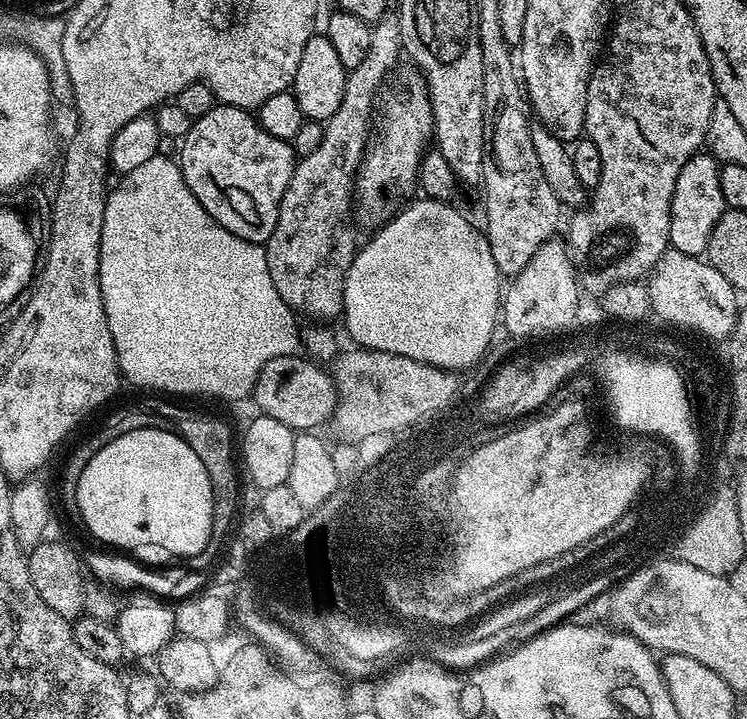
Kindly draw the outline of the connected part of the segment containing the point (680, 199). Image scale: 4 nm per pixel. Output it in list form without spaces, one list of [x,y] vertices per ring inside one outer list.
[[[701,150],[691,156],[674,182],[674,194],[670,206],[670,234],[668,243],[682,254],[703,257],[708,251],[710,236],[718,218],[726,211],[722,198],[720,164],[715,156]]]

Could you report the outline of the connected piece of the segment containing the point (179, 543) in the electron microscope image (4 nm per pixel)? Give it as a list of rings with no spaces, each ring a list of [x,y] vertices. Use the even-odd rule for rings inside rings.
[[[164,426],[140,428],[122,434],[104,446],[82,470],[77,482],[77,506],[81,512],[79,523],[88,527],[96,540],[116,550],[140,548],[143,544],[157,544],[180,558],[201,555],[212,535],[212,487],[210,474],[202,466],[202,458],[175,431],[167,432]]]

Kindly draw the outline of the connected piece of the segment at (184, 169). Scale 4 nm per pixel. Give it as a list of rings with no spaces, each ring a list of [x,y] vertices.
[[[222,103],[193,119],[178,148],[178,165],[185,184],[206,214],[230,230],[230,234],[255,244],[267,245],[297,163],[289,141],[266,134],[249,109]]]

